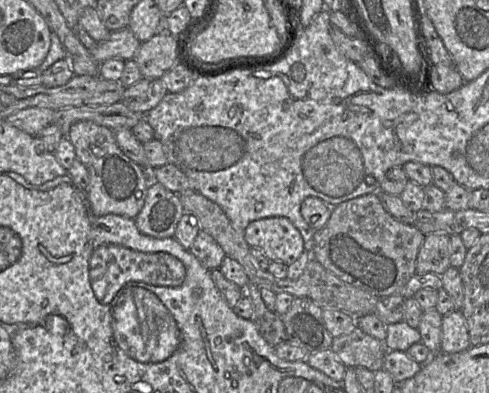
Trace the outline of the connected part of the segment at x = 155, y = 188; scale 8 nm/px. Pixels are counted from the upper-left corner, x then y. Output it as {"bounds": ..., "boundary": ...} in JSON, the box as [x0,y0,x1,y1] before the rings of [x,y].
{"bounds":[134,180,184,237],"boundary":[[[152,180],[144,205],[134,221],[139,231],[147,236],[173,237],[177,224],[184,213],[179,195]]]}

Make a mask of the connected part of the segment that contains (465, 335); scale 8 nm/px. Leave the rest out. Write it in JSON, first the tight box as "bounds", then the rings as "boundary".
{"bounds":[441,310,471,353],"boundary":[[[461,310],[443,316],[441,332],[441,352],[459,353],[471,346],[468,327]]]}

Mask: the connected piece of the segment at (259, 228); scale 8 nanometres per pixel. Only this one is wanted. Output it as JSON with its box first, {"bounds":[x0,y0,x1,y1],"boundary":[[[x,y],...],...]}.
{"bounds":[244,217,304,263],"boundary":[[[267,217],[250,222],[244,238],[251,248],[259,249],[270,261],[294,263],[304,252],[300,231],[286,217]]]}

